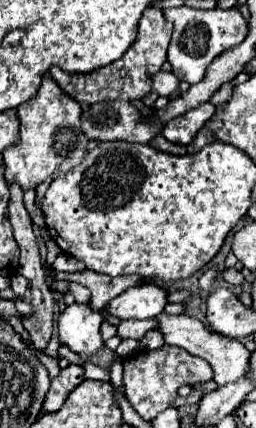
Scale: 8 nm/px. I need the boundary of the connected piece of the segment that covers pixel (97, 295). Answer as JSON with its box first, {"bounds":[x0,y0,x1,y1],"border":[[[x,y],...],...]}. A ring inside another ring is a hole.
{"bounds":[53,269,143,311],"border":[[[91,269],[79,271],[79,273],[61,273],[55,271],[53,279],[69,279],[69,281],[77,281],[81,285],[85,285],[91,291],[91,309],[101,311],[113,297],[121,295],[125,289],[137,285],[143,281],[143,277],[139,275],[127,275],[127,277],[109,277],[109,275],[101,275],[95,273]]]}

